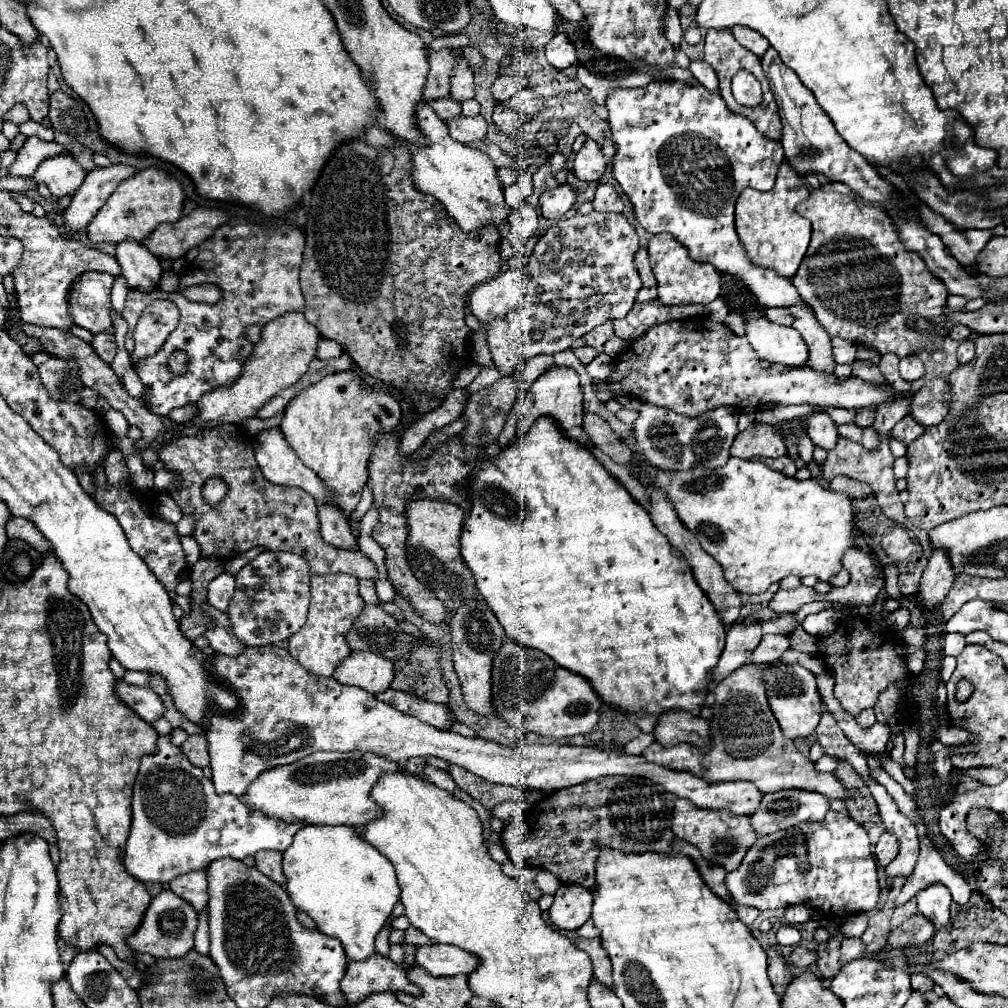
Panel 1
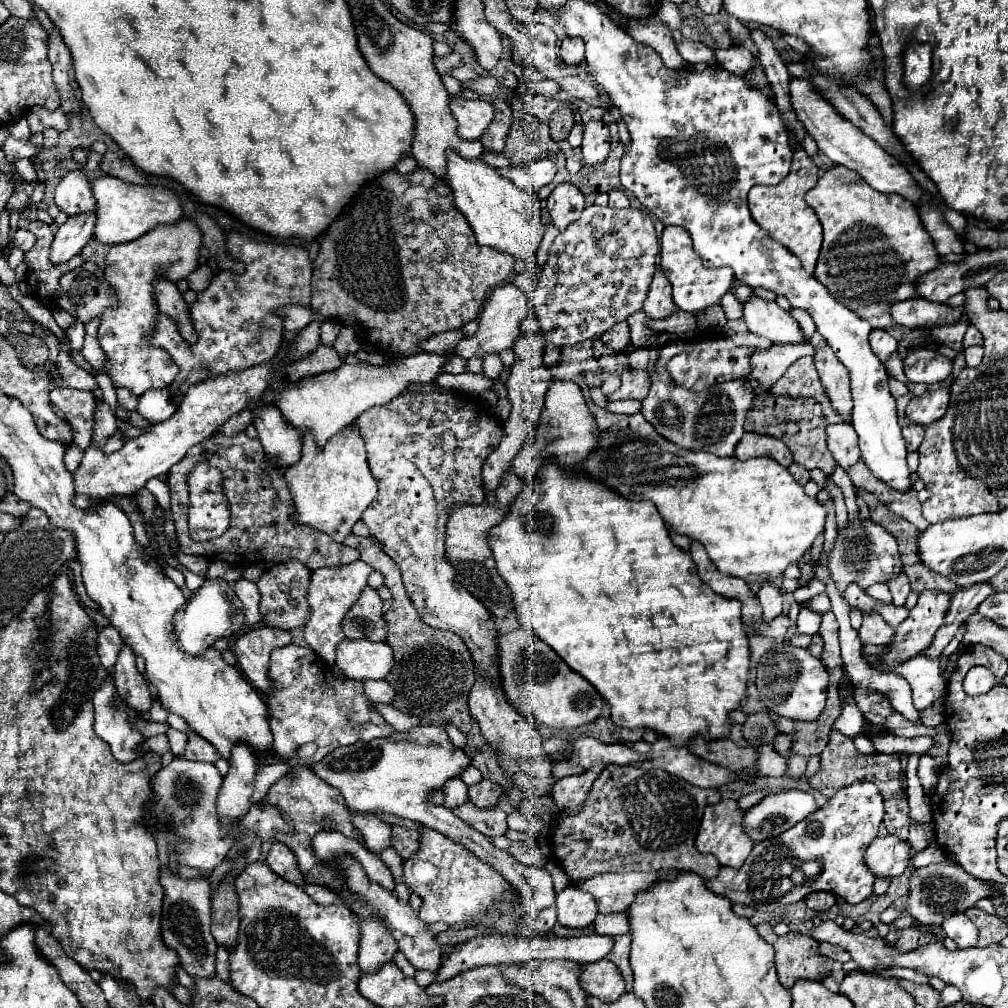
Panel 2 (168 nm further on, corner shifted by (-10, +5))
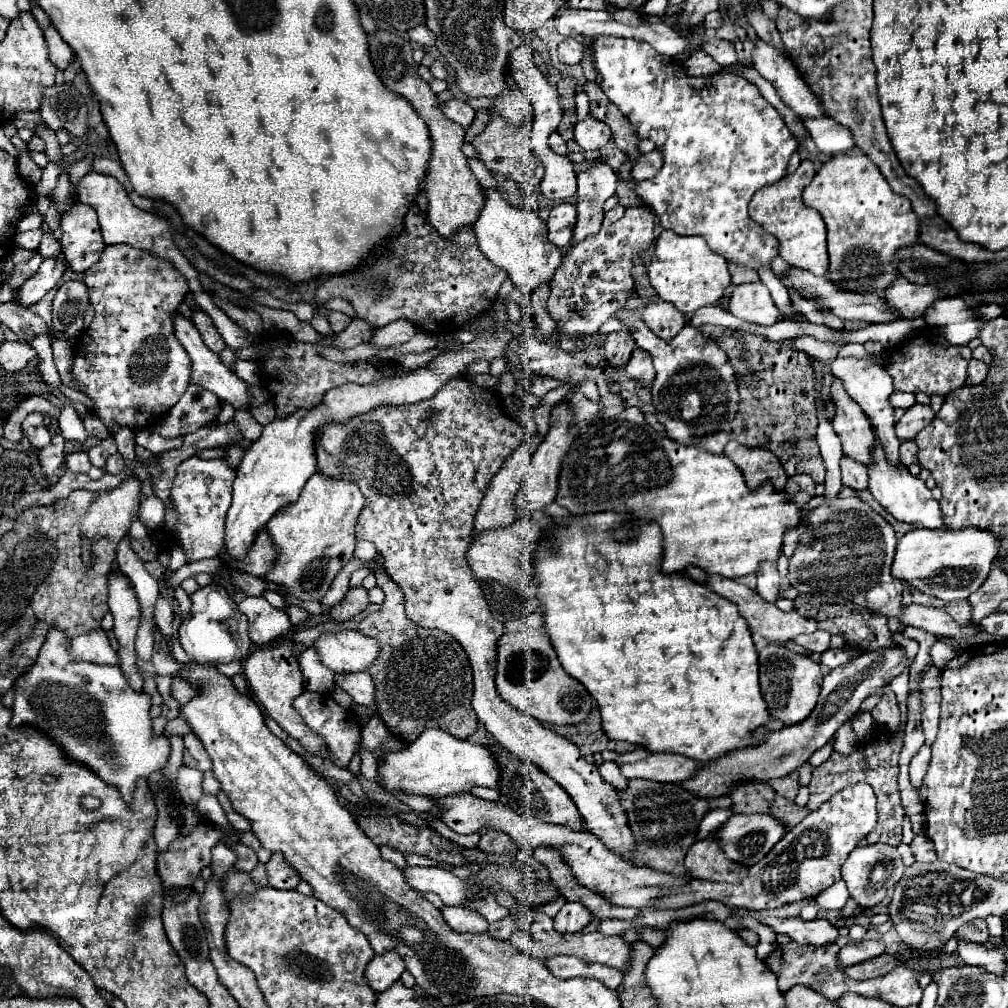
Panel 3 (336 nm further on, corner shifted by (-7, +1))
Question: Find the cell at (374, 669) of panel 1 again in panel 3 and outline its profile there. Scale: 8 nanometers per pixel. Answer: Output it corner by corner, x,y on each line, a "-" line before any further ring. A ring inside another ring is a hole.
339,630
325,632
315,640
315,650
321,664
333,672
359,672
377,658
379,644
375,638
359,634
359,630

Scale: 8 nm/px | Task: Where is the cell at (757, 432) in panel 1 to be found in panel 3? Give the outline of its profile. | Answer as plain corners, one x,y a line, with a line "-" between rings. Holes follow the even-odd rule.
729,440
723,454
741,470
749,490
757,490
763,486
763,482
771,482
777,490
785,488
785,468
769,450
745,448
739,442

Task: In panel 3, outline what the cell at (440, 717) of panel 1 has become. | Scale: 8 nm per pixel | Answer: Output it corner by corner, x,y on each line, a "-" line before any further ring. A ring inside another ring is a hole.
355,672
355,674
335,674
335,684
349,692
349,696
367,708
375,712
375,688
373,680
367,672

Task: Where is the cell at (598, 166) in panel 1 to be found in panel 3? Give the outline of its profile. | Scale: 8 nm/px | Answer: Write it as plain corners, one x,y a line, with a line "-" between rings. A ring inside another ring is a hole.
585,116
575,124
575,142
585,150
593,152
603,148
611,138
611,130
607,130
607,124
599,122
593,116

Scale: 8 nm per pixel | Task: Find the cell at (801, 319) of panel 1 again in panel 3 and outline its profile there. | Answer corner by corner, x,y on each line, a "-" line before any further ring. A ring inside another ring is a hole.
837,378
833,380
831,394
837,408
833,428
835,434
841,438
843,454
857,460
859,464
871,464
871,450
875,446
875,438
867,416
863,414
863,410
859,410
857,402
847,396
843,384

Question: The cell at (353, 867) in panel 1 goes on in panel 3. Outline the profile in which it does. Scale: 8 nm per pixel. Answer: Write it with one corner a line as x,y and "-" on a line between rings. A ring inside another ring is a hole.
389,950
387,954
383,956
375,956
367,970
365,970
365,978
369,982
369,986
375,990
375,992
383,992
387,990
391,984
395,984
401,974
405,972
405,966
403,966
403,960
399,958
397,952

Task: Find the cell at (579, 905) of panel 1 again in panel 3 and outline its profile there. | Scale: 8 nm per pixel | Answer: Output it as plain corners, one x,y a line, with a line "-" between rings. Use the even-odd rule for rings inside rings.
567,902
553,918
553,926
559,934
581,932
591,922
591,912
581,902

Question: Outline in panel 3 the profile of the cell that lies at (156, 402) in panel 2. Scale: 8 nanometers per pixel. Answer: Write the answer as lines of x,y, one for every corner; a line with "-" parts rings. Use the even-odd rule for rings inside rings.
175,316
175,336
179,338
179,342
185,346
187,354
191,356
191,362
193,362
193,376
191,376
191,382
203,386
205,390
211,390
213,394
217,394
221,400
227,400
231,402
235,408
249,408
251,406
251,396
249,396
249,384
243,382
233,370
229,370
227,366
223,366
223,362
219,360
217,354
213,354
205,342
201,340
197,328
193,322
185,320
183,316

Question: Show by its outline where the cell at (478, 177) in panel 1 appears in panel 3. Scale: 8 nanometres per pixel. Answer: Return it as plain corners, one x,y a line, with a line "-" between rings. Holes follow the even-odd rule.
487,190
485,206
473,224
481,252
499,268
503,268
513,280
515,288
523,296
533,294
541,284
551,282
551,276
563,262
561,250
547,240
547,226
537,214
523,212
507,204
497,190

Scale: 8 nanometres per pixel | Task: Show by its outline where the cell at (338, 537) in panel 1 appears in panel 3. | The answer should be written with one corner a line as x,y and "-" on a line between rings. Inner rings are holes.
353,558
333,580
329,592
319,600
323,606
335,606
349,588
349,576
357,568
369,568
377,576
377,586
385,592
381,610
371,618
363,618
361,634
379,642
379,654
367,668
375,682
377,712
391,734
401,742
413,742
425,728
441,728
449,734
465,738
477,728
477,714
471,708
473,672
461,644
447,632
417,626
405,614
405,598
389,574
377,568
375,562

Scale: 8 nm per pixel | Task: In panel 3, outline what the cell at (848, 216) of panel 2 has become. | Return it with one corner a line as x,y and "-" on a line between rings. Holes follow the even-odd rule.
859,148
847,150
847,154
837,154
829,158
813,176
811,184
803,192
803,202
815,208
825,224
827,224
827,246
829,246
829,272
831,278
839,288
851,292
881,292
885,290
891,280
897,278
897,270
893,268
893,256
901,246
909,246
919,240
919,218
911,210
911,202
901,194
895,194
879,168
863,154

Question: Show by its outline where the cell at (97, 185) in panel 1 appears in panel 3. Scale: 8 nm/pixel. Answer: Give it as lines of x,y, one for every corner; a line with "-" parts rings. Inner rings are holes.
59,254
59,258
43,260
41,268
17,290
17,302
21,306
37,304
51,288
57,286
57,282
61,282
65,270
67,270
67,262
63,254

